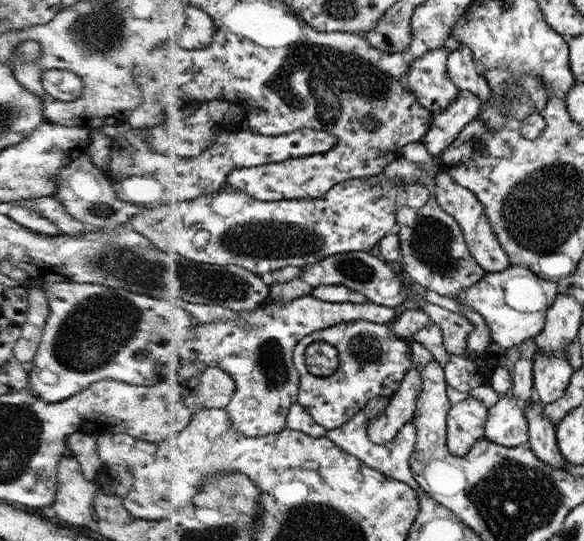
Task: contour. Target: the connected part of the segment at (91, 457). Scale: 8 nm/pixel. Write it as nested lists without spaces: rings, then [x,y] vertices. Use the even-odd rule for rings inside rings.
[[[73,433],[67,438],[67,443],[68,454],[76,458],[81,472],[93,482],[99,468],[103,466],[97,452],[97,434]]]

